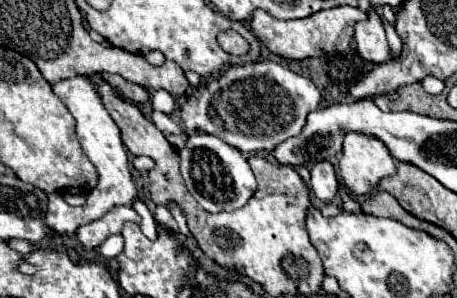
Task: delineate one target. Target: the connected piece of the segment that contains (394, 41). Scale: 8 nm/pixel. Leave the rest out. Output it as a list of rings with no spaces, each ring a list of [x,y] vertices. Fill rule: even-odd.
[[[383,19],[383,25],[385,25],[385,33],[387,33],[387,41],[389,41],[389,47],[391,47],[391,53],[393,53],[393,57],[401,57],[399,53],[401,53],[401,47],[403,47],[403,43],[401,43],[399,35],[395,33],[393,25],[391,25],[391,23],[387,23],[385,19]]]

